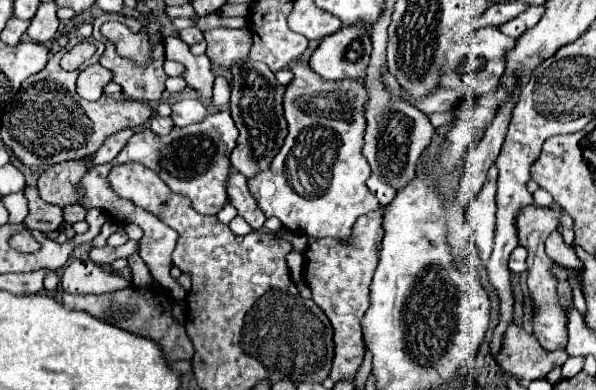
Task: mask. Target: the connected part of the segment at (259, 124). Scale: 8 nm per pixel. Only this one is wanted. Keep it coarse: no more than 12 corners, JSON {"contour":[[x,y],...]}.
{"contour":[[262,62],[232,66],[240,130],[230,162],[252,178],[288,134],[286,86]]}

